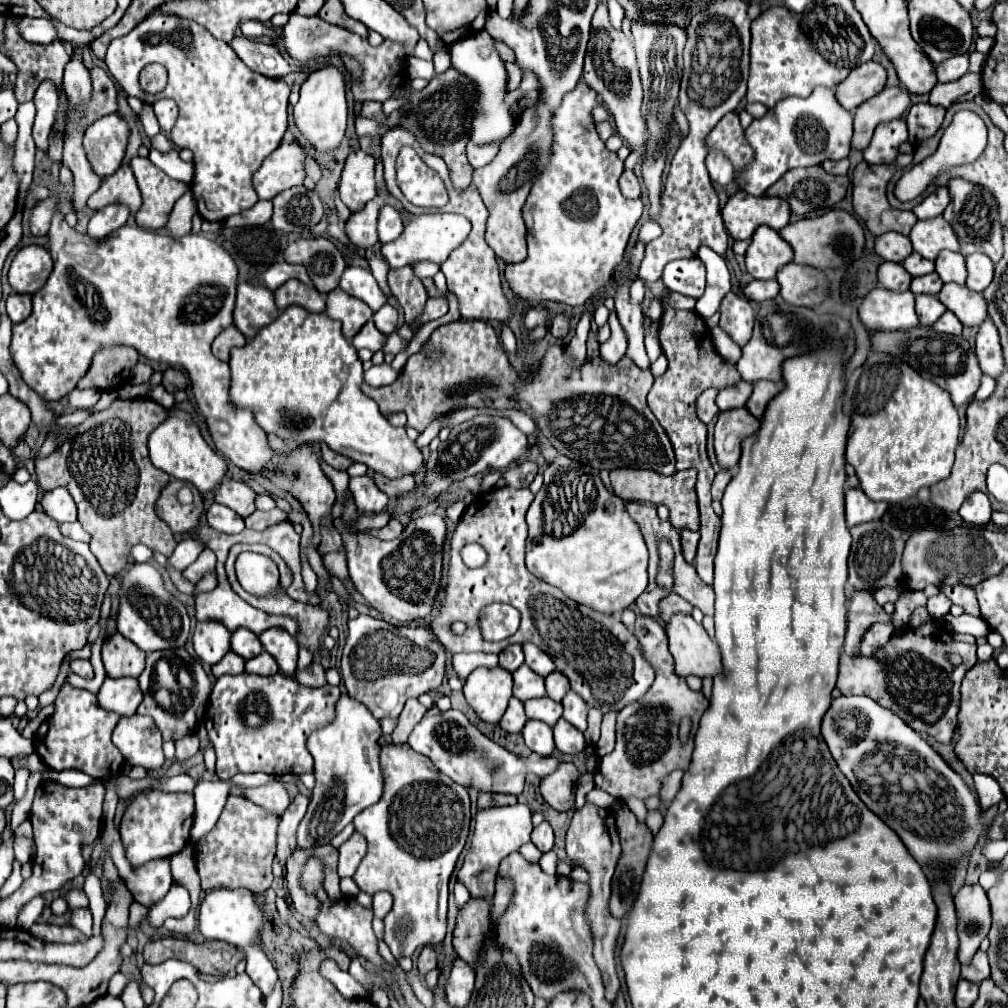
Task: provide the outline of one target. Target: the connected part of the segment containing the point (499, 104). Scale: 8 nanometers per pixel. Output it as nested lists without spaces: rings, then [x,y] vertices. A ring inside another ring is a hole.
[[[475,31],[475,35],[467,35],[465,39],[459,39],[449,47],[451,51],[451,63],[457,71],[467,75],[473,85],[477,85],[477,111],[473,115],[473,131],[471,131],[471,141],[477,145],[485,143],[503,143],[515,129],[515,121],[509,115],[507,105],[503,103],[505,93],[507,93],[507,73],[503,67],[503,61],[499,53],[493,47],[491,35],[487,31]]]

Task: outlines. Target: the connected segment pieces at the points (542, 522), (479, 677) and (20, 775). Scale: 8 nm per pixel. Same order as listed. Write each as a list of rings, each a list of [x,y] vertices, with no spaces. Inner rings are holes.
[[[557,455],[545,469],[545,483],[535,495],[535,503],[527,511],[529,539],[525,551],[527,569],[541,581],[561,589],[575,603],[593,607],[605,615],[615,615],[627,609],[647,587],[649,553],[637,523],[625,511],[625,503],[609,493],[599,475],[589,473],[581,465],[573,465],[565,455]]]
[[[503,667],[475,669],[463,687],[467,703],[485,723],[499,723],[511,699],[513,679]]]
[[[19,769],[19,771],[15,773],[15,801],[19,801],[19,799],[25,795],[27,777],[29,777],[29,771],[25,771],[25,769]]]

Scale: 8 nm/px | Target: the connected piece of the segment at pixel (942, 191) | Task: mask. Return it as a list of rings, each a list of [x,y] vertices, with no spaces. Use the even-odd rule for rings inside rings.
[[[937,187],[931,195],[927,195],[919,205],[913,207],[913,213],[917,215],[917,219],[931,219],[941,215],[947,205],[949,205],[947,187]]]

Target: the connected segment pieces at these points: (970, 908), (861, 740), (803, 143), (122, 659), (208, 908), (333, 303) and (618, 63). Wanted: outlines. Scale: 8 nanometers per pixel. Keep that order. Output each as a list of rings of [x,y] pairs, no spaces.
[[[963,885],[955,895],[957,907],[957,933],[959,933],[959,961],[965,965],[973,959],[983,937],[987,937],[991,927],[989,899],[981,885]]]
[[[837,697],[831,703],[831,709],[825,713],[821,735],[837,761],[839,769],[849,779],[855,793],[861,801],[879,815],[903,841],[907,851],[921,863],[939,861],[945,867],[955,867],[957,861],[973,851],[977,843],[977,835],[981,831],[981,807],[977,797],[969,791],[963,779],[937,755],[931,745],[921,739],[903,719],[899,719],[893,711],[881,707],[869,697]]]
[[[817,87],[809,97],[787,97],[769,109],[761,119],[745,129],[745,139],[753,149],[753,163],[735,175],[737,185],[759,197],[783,173],[795,167],[821,165],[827,159],[843,159],[849,155],[853,135],[853,115],[839,105],[833,89]]]
[[[117,633],[105,639],[101,655],[109,677],[139,677],[145,669],[145,653]]]
[[[213,889],[205,895],[205,899],[199,905],[199,917],[197,917],[197,929],[205,939],[219,939],[233,947],[237,947],[241,953],[245,953],[245,959],[249,961],[247,975],[253,979],[253,983],[261,989],[263,997],[269,997],[275,983],[277,983],[277,971],[265,951],[261,949],[261,931],[263,931],[263,911],[259,909],[255,895],[249,889]]]
[[[339,287],[327,293],[327,311],[331,319],[337,319],[343,323],[343,335],[347,341],[351,341],[361,327],[373,317],[373,311],[365,307],[359,299],[353,299],[351,295],[345,295]]]
[[[599,3],[595,15],[593,15],[593,27],[591,27],[591,39],[587,45],[587,55],[585,55],[585,67],[583,67],[583,79],[593,87],[603,103],[605,109],[611,113],[617,133],[631,145],[631,155],[625,159],[625,169],[633,169],[635,163],[639,163],[643,155],[643,145],[647,141],[647,123],[641,117],[641,81],[639,81],[639,69],[637,69],[637,59],[635,59],[635,49],[629,43],[629,39],[621,33],[615,31],[607,5]]]

